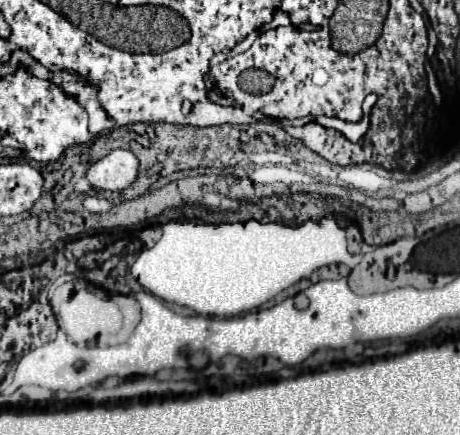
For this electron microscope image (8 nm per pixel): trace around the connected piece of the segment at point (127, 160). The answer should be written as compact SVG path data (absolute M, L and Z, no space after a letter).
M115 149L101 161L89 167L87 181L95 189L123 191L131 187L139 173L139 159L131 151Z

